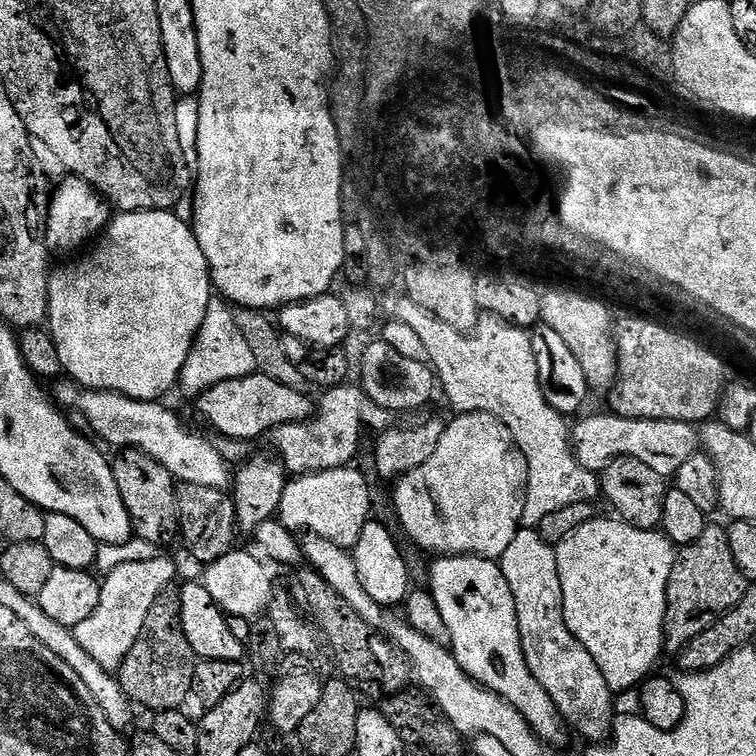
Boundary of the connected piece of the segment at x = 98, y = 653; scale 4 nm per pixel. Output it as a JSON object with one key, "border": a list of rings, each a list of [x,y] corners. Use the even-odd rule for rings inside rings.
{"border":[[[157,554],[152,560],[135,560],[126,562],[126,566],[118,566],[118,570],[107,573],[103,577],[98,598],[98,610],[86,618],[86,622],[78,622],[75,634],[78,646],[110,673],[119,673],[124,659],[130,654],[134,642],[144,629],[146,618],[154,606],[154,598],[163,588],[169,587],[176,576],[176,564],[167,560],[164,554]]]}

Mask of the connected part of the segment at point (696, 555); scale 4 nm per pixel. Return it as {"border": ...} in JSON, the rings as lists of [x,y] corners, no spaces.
{"border":[[[709,523],[702,530],[698,542],[690,542],[679,549],[673,570],[670,571],[666,590],[664,642],[667,651],[679,653],[702,630],[709,628],[717,616],[726,614],[746,594],[749,579],[742,574],[738,562],[734,562],[734,550],[730,550],[727,527]]]}

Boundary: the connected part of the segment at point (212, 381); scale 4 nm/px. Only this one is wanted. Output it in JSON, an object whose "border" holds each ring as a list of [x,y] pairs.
{"border":[[[213,298],[208,303],[206,318],[202,318],[202,326],[198,330],[192,349],[180,371],[179,391],[184,391],[192,398],[199,398],[203,392],[209,392],[218,382],[226,382],[234,378],[253,375],[257,371],[254,354],[242,338],[242,330],[234,323],[234,311],[227,300]]]}

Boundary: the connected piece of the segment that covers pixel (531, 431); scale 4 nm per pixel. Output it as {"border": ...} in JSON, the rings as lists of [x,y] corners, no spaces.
{"border":[[[401,298],[393,306],[391,315],[422,338],[428,364],[434,369],[442,392],[444,388],[453,413],[494,414],[510,430],[528,463],[528,493],[520,519],[523,527],[536,528],[546,514],[554,514],[562,506],[574,506],[579,500],[601,499],[600,476],[578,462],[572,452],[569,421],[542,394],[532,337],[525,329],[484,314],[475,329],[465,334],[454,326],[446,326],[430,310],[422,310],[422,306],[407,298]]]}

